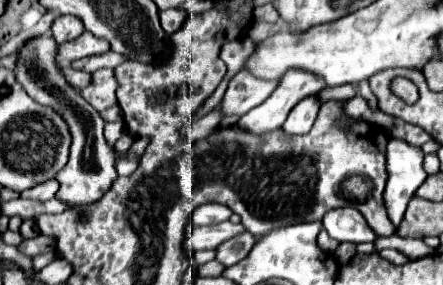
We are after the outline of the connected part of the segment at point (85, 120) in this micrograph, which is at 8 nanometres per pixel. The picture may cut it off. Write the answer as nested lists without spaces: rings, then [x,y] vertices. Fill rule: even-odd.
[[[54,38],[30,40],[28,44],[24,44],[18,50],[16,78],[18,78],[20,86],[38,104],[54,108],[68,122],[74,140],[72,140],[72,148],[70,148],[70,160],[66,164],[66,168],[56,176],[56,180],[60,182],[60,190],[56,192],[56,200],[64,202],[68,206],[68,210],[72,210],[76,206],[82,206],[80,214],[86,214],[84,208],[98,202],[98,198],[102,198],[102,194],[106,194],[106,190],[110,190],[114,178],[118,178],[118,174],[114,170],[116,156],[126,156],[128,158],[128,152],[118,154],[108,146],[108,142],[102,134],[104,120],[100,118],[100,114],[88,102],[82,102],[82,96],[78,94],[78,90],[64,80],[54,56],[56,56]]]

